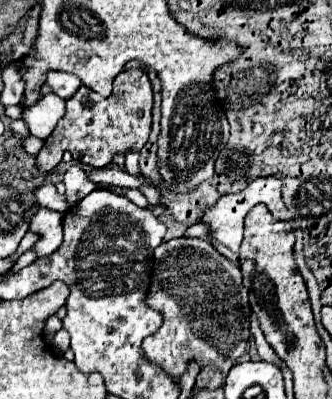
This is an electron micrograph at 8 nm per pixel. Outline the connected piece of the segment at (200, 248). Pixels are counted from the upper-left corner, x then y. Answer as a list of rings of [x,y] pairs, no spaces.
[[[178,237],[162,243],[154,251],[154,275],[148,293],[148,305],[158,309],[164,315],[162,329],[154,335],[146,337],[142,343],[142,353],[146,359],[158,363],[166,369],[168,375],[180,379],[188,367],[188,361],[198,361],[200,367],[216,365],[224,373],[230,371],[240,355],[246,351],[250,339],[250,303],[248,303],[248,289],[242,285],[240,267],[220,255],[210,241],[206,239],[190,239]]]

